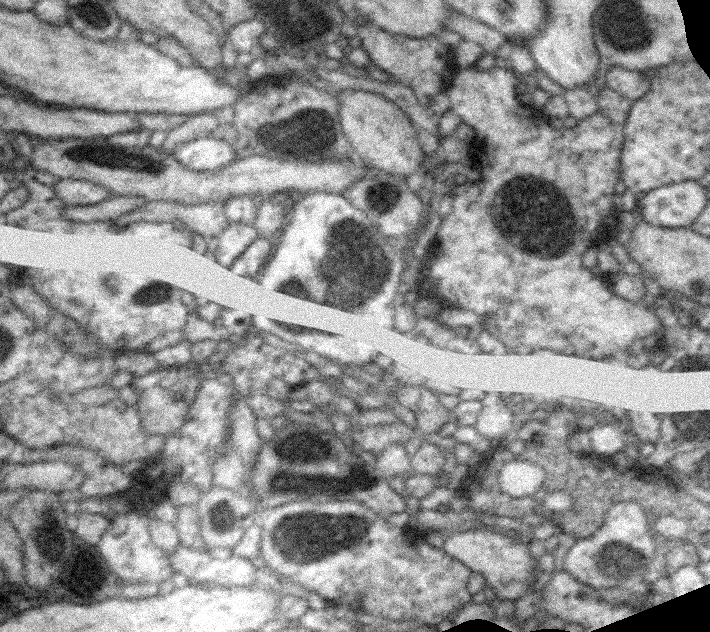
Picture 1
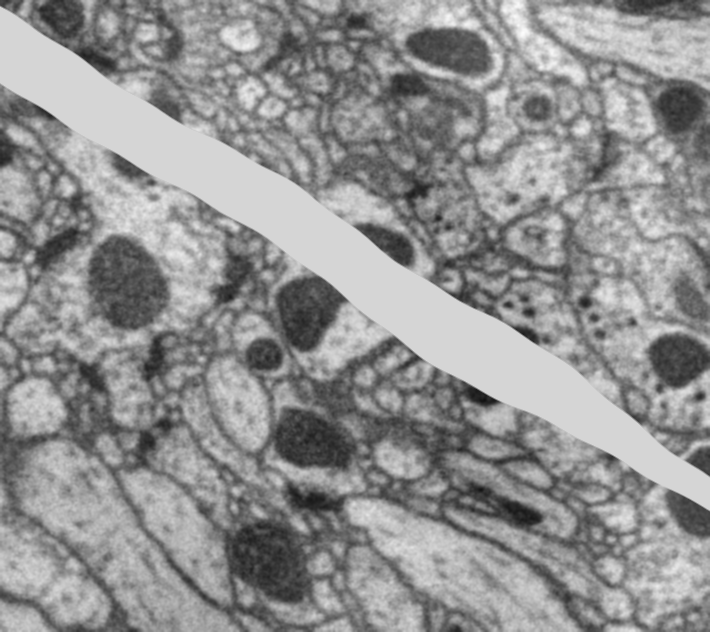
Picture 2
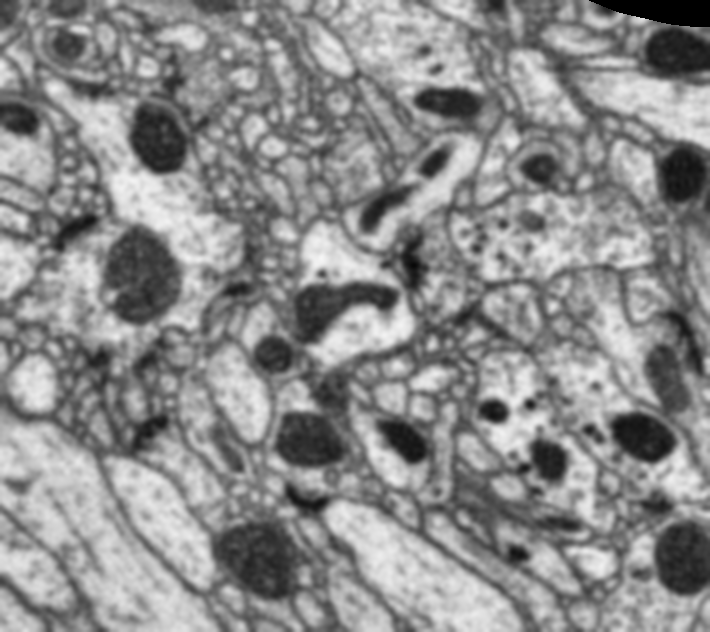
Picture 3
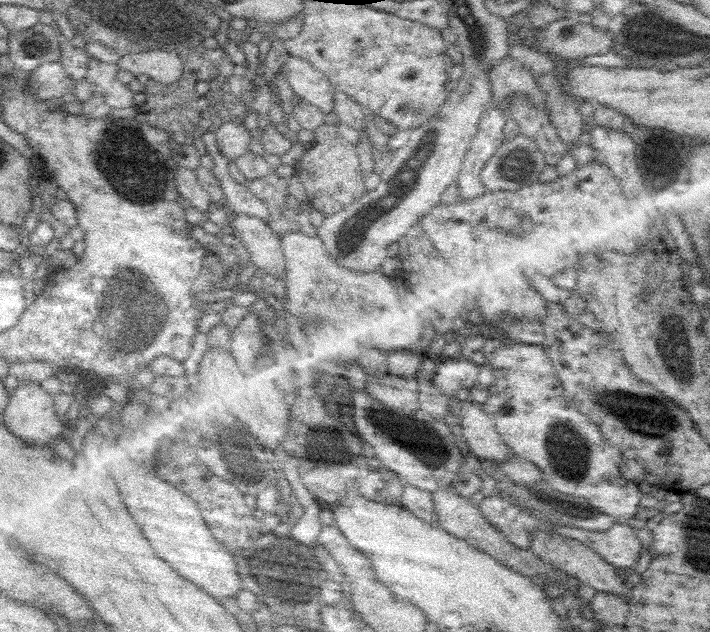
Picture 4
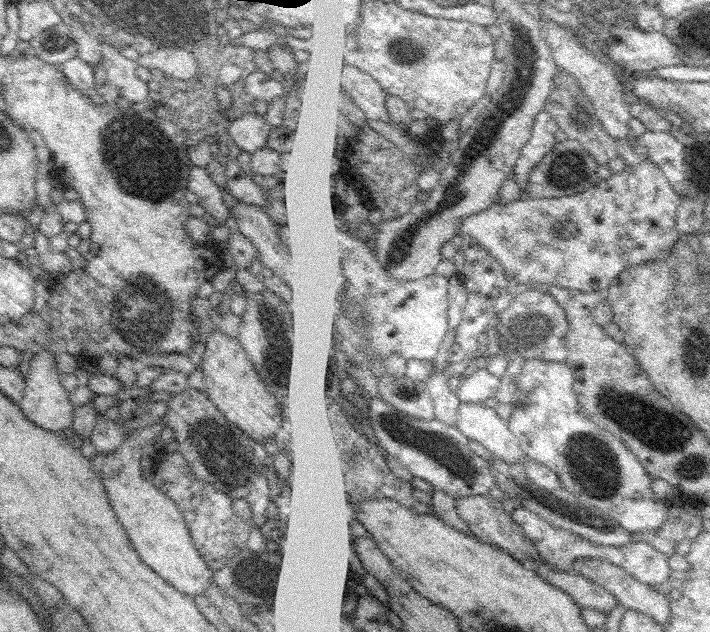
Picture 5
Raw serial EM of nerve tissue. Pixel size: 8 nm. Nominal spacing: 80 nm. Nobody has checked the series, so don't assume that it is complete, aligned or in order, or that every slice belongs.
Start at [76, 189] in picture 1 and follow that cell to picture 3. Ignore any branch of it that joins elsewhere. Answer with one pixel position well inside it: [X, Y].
[507, 485]

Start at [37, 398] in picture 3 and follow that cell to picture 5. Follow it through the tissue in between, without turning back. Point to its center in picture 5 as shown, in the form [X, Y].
[45, 403]

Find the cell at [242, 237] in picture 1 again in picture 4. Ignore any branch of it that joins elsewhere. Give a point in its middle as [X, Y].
[452, 374]

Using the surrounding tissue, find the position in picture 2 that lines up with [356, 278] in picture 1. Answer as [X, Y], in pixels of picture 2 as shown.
[308, 298]

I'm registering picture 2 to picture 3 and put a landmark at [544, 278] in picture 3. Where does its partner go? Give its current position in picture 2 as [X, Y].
[558, 210]

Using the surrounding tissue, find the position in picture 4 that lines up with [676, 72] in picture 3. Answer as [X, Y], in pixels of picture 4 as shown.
[644, 61]

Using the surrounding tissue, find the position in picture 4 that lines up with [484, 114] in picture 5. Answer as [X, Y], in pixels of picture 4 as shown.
[438, 110]

